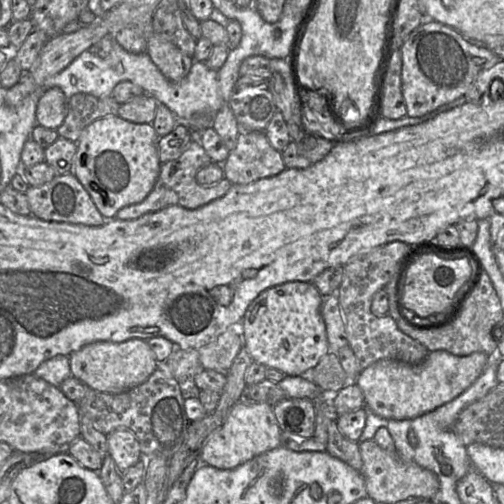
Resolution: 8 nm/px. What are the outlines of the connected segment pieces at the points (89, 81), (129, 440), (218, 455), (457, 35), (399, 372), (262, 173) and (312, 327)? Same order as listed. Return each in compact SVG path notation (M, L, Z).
M113 39L113 47L108 57L100 58L89 50L83 51L63 70L45 80L40 87L40 93L44 93L51 87L59 87L67 100L76 93L106 97L111 96L113 88L122 81L130 81L140 86L144 94L154 97L158 103L167 106L180 122L186 122L194 115L215 117L225 105L219 92L217 70L210 69L204 62L193 60L187 76L180 82L173 83L165 78L147 51L138 54L130 53L115 39Z
M118 428L107 435L107 451L120 474L142 459L139 442L127 428Z
M237 402L222 426L205 442L200 458L209 466L234 469L252 458L281 446L281 430L273 412L273 406L259 402Z
M425 19L407 37L400 48L401 84L409 117L424 116L462 96L478 74L501 60L484 45L472 42L457 30L434 20Z
M447 351L429 352L418 365L379 360L364 369L356 379L362 390L365 407L389 420L414 419L429 413L464 393L483 373L489 357L480 352L456 356Z
M241 130L222 168L232 185L245 185L275 176L285 165L281 152L271 146L264 131Z
M287 282L260 293L248 306L239 324L243 346L252 360L265 367L275 368L286 376L300 376L312 371L322 357L330 352L322 305L323 296L312 282Z

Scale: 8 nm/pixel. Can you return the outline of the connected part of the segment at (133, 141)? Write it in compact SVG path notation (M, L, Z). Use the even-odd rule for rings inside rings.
M107 115L96 119L89 124L81 133L77 143L77 150L73 160L73 171L72 173L77 177L81 184L85 187L91 199L95 203L97 209L105 217L105 219L112 219L116 216L116 213L121 208L139 203L143 201L153 189L156 180L159 176L161 162L158 156L157 142L160 137L157 135L155 129L151 123L133 123L128 120L121 118L118 115Z

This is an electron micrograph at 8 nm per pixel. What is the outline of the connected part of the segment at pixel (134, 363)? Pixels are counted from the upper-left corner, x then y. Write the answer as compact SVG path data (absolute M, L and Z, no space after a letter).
M129 339L120 343L93 342L73 352L69 360L72 376L93 390L109 394L120 394L144 383L158 366L147 341L142 339Z

